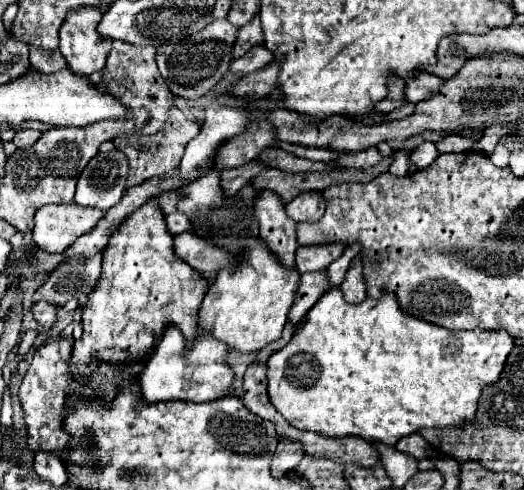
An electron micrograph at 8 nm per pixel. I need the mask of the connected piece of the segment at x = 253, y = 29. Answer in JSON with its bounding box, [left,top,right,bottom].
[233,16,263,58]

